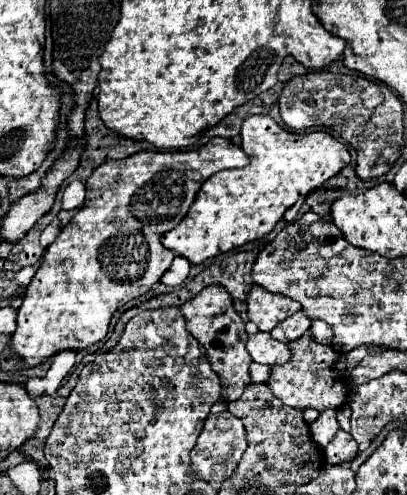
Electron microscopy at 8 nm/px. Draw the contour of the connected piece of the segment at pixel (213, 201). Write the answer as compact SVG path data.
M270 116L246 118L240 136L242 150L250 156L250 164L246 168L222 170L210 176L202 184L180 226L162 238L166 248L174 250L190 264L202 264L208 258L266 236L290 206L322 188L350 164L348 148L328 132L288 132Z

